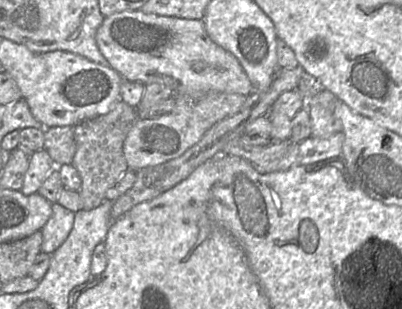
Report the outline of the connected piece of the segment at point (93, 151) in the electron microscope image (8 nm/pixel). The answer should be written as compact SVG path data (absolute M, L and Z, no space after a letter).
M117 100L106 114L73 126L76 150L71 164L81 178L81 187L77 192L83 201L82 210L91 210L102 204L106 191L128 170L122 146L126 135L137 119L137 111L134 107Z

